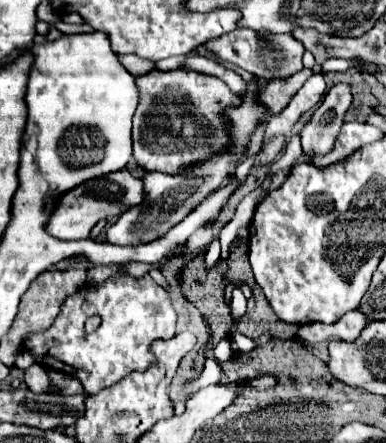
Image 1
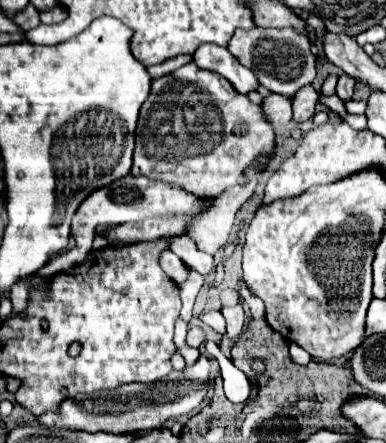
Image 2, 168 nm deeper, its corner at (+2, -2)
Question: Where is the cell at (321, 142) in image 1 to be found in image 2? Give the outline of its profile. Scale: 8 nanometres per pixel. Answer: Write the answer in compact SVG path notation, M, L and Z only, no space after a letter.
M341 74L339 82L337 82L337 96L347 102L353 96L353 88L355 88L355 78L349 74Z

